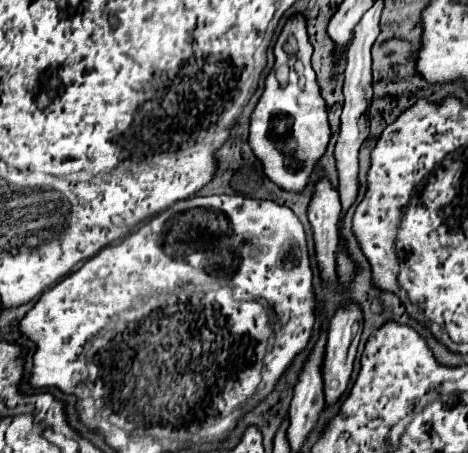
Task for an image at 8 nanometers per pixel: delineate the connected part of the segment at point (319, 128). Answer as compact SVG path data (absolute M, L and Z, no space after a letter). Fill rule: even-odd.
M293 16L287 20L275 44L275 66L265 80L265 90L251 114L249 144L263 162L265 174L283 190L301 192L309 184L309 176L317 170L325 154L331 130L321 98L315 70L311 68L313 46L307 38L305 20Z

